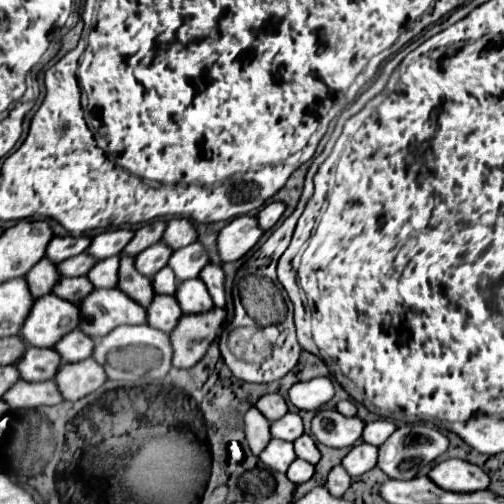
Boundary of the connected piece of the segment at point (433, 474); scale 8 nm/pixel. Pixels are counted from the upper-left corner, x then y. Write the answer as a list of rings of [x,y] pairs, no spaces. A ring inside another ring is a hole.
[[[448,458],[436,464],[428,476],[440,488],[452,492],[476,492],[488,488],[490,484],[490,476],[480,466],[458,458]]]

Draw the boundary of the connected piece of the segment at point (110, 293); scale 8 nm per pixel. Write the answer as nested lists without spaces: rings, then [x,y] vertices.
[[[118,288],[94,290],[92,296],[80,304],[78,328],[94,340],[122,324],[146,324],[146,308]]]

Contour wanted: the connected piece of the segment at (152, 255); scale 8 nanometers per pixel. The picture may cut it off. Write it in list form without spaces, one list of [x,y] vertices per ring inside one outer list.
[[[156,242],[154,246],[146,248],[144,252],[140,252],[140,254],[136,256],[136,270],[138,270],[140,274],[152,278],[156,272],[160,272],[160,270],[168,264],[172,252],[174,252],[174,250],[172,250],[170,246],[166,246],[164,242]]]

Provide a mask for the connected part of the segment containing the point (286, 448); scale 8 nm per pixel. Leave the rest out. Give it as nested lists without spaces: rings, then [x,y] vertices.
[[[270,440],[270,444],[260,454],[260,460],[264,464],[268,464],[272,470],[286,472],[290,468],[290,464],[296,460],[294,446],[292,446],[292,442],[286,442],[286,440]]]

